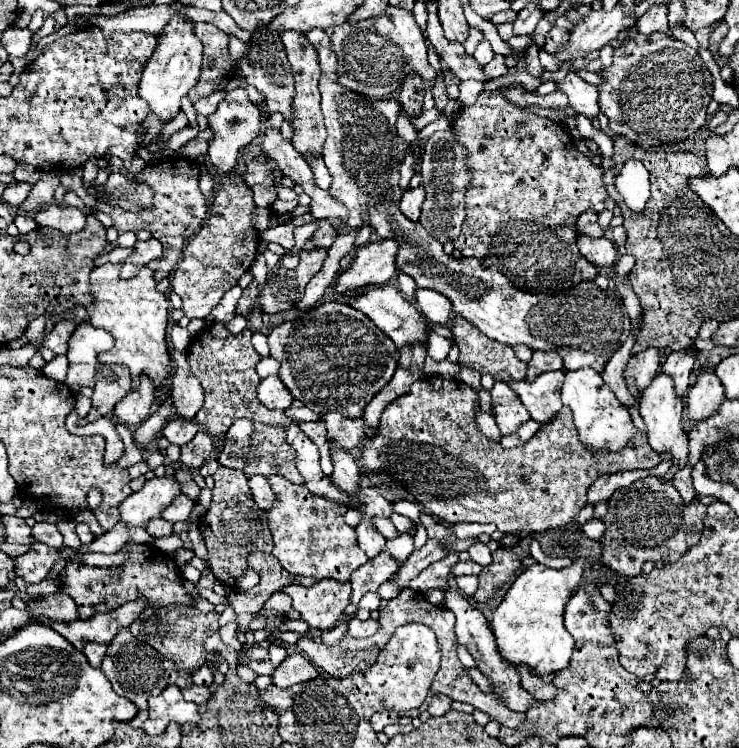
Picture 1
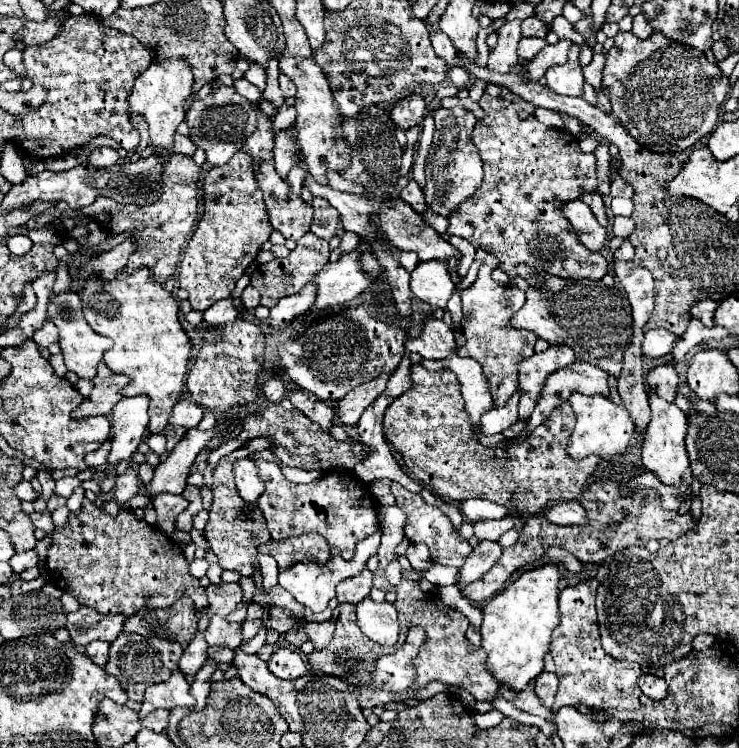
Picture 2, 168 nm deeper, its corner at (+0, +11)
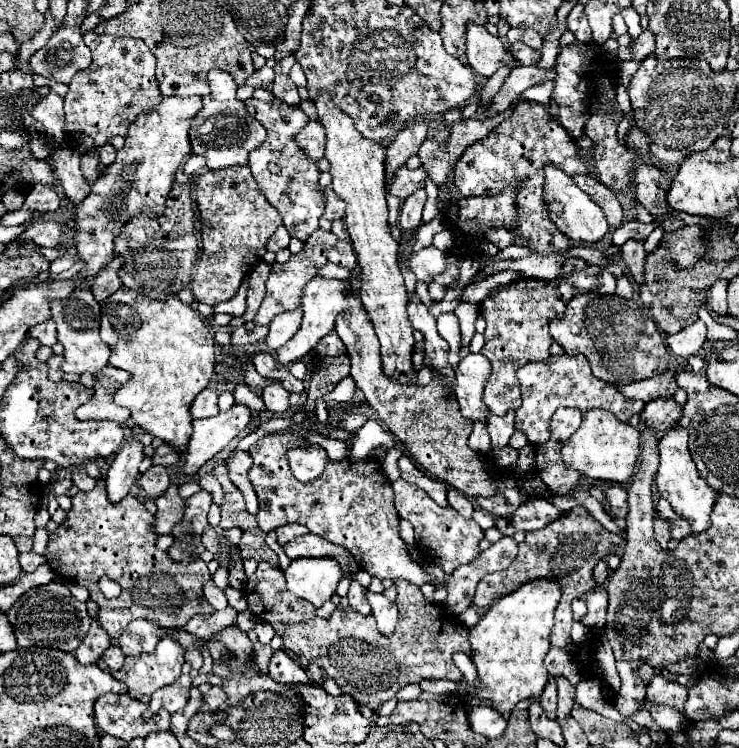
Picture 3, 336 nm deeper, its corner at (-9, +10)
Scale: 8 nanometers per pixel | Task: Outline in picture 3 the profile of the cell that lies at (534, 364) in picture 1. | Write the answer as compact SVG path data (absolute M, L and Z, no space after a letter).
M561 354L561 356L549 356L543 362L527 362L527 366L521 366L517 370L517 378L521 384L523 404L515 410L515 428L521 430L527 436L527 440L535 446L545 444L549 440L551 436L549 420L555 414L555 410L561 406L577 408L581 412L587 412L591 408L603 408L613 412L621 422L629 422L629 418L633 414L639 414L645 406L643 400L625 398L615 388L615 384L595 378L591 374L591 366L587 358L583 358L581 354L577 356Z

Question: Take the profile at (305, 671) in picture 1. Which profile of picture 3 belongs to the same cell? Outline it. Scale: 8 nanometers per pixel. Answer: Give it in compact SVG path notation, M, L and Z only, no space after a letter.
M277 650L273 654L269 662L269 676L281 684L307 684L309 682L307 672L283 650Z

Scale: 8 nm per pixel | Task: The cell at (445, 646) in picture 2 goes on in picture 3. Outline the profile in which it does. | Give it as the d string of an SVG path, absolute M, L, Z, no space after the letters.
M261 562L257 572L247 578L243 594L249 602L249 610L263 622L267 620L285 640L285 654L291 654L301 666L315 662L345 694L371 710L377 710L383 702L395 698L395 694L407 684L419 684L425 678L447 678L457 682L461 672L451 656L455 652L471 652L467 626L461 626L445 614L437 616L437 606L429 604L417 586L411 586L409 582L397 584L399 622L389 636L379 634L373 616L355 614L351 608L335 608L329 618L315 616L315 608L309 602L295 598L285 588L281 570L273 570L265 562Z

